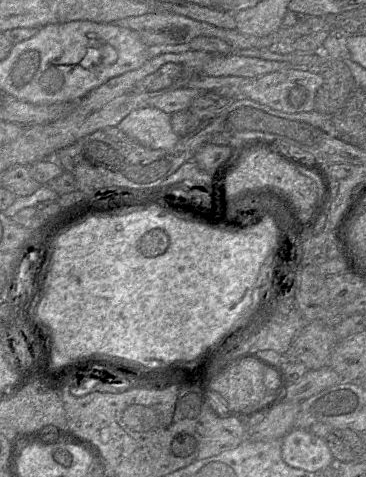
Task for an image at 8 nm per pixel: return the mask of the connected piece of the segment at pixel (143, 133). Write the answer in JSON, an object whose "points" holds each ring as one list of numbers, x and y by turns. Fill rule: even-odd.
{"points":[[139,108,123,118,117,127,146,148,169,149,180,139,172,130,170,117,156,108]]}

